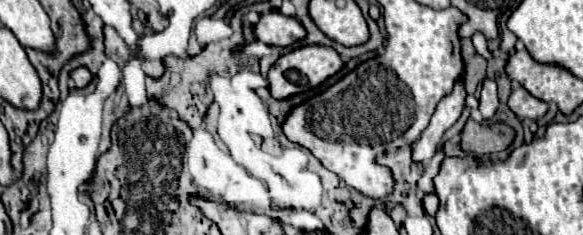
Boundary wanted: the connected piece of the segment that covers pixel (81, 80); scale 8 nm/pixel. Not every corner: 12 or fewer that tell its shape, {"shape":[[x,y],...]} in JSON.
{"shape":[[85,66],[71,72],[77,88],[91,82],[91,72]]}

